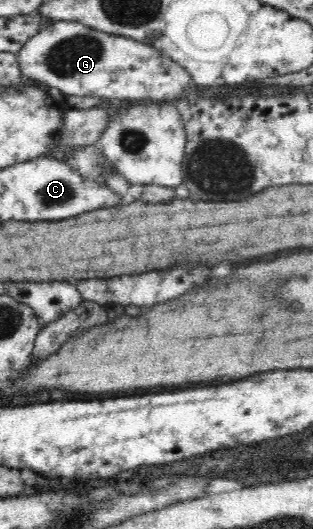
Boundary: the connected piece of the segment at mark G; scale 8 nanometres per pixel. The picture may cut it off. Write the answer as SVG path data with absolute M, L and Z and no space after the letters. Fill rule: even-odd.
M75 21L54 22L50 27L46 26L41 29L37 35L23 45L17 56L25 81L44 88L57 87L64 95L81 95L81 97L87 95L103 98L106 102L177 101L183 92L188 91L191 84L195 84L183 65L156 47L133 39L95 31Z

